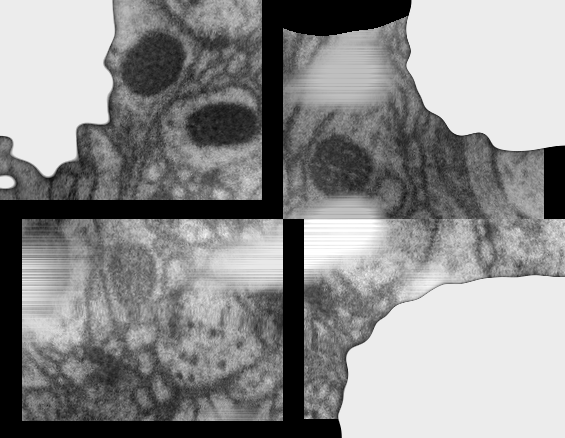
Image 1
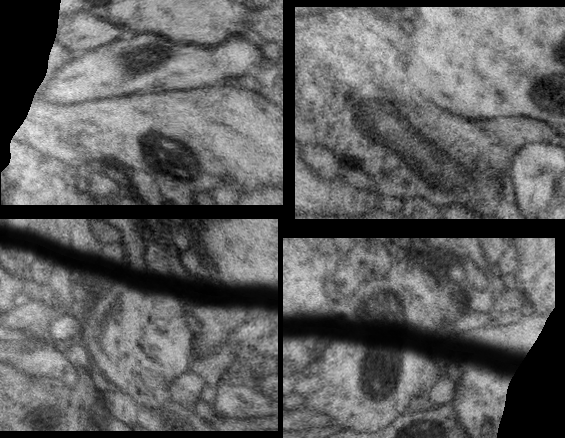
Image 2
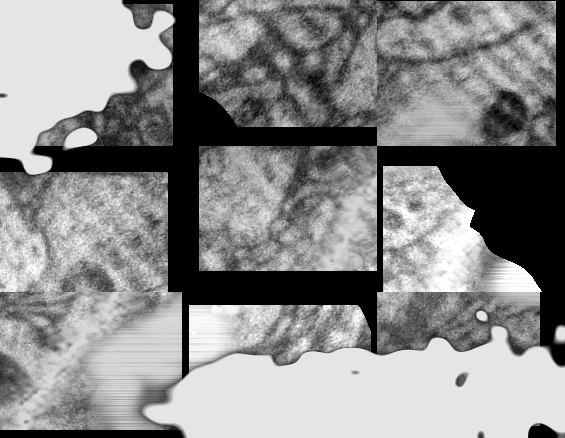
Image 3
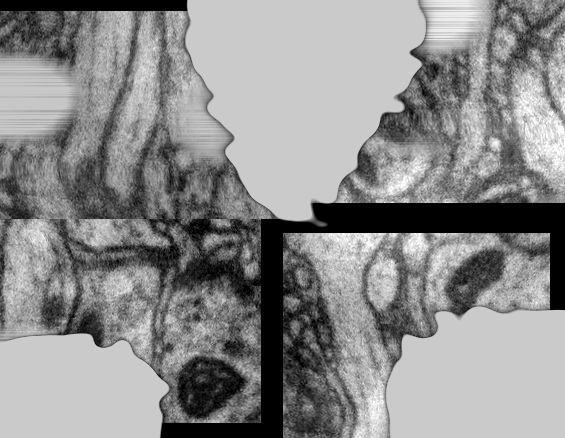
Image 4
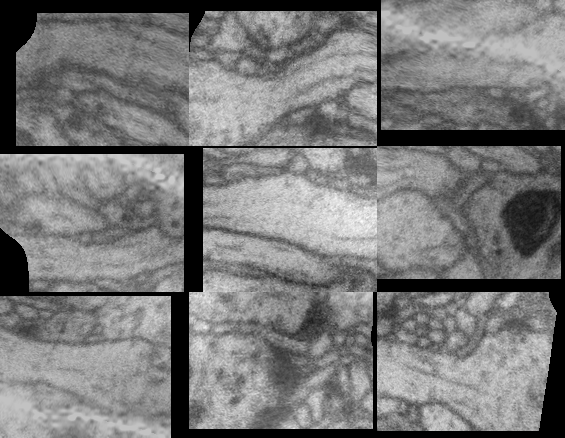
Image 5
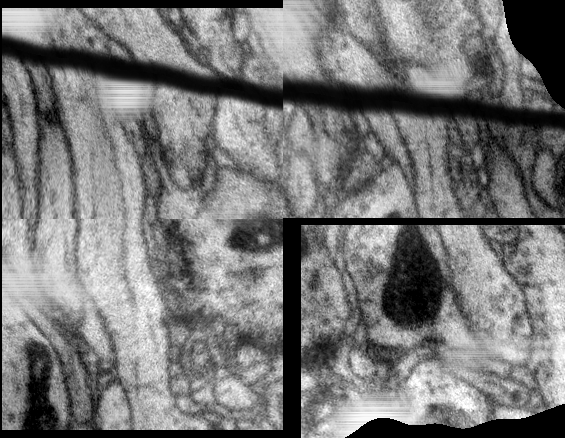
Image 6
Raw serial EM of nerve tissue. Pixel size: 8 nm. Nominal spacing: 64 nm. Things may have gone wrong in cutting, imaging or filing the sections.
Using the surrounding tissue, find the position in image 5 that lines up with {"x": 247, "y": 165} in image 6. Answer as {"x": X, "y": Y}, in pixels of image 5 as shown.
{"x": 471, "y": 188}

